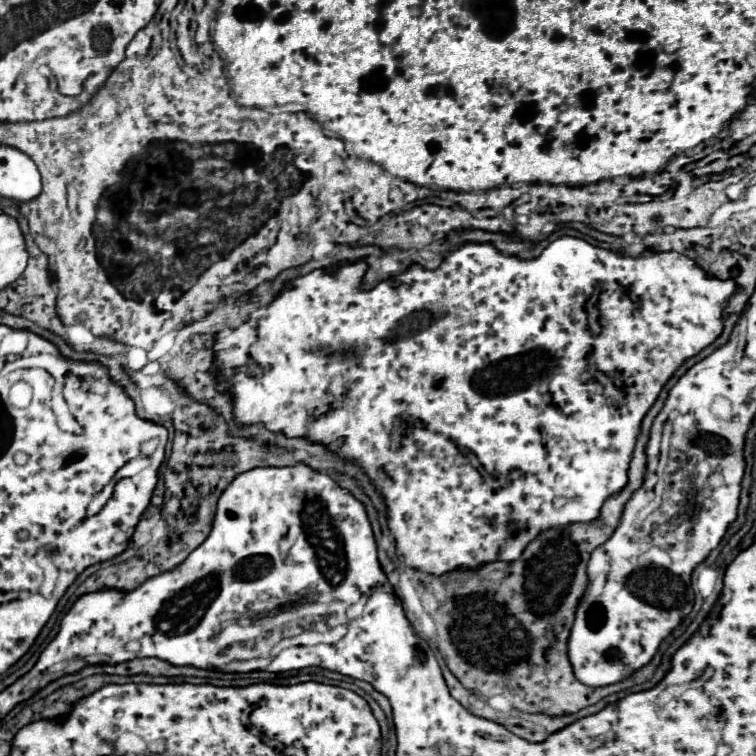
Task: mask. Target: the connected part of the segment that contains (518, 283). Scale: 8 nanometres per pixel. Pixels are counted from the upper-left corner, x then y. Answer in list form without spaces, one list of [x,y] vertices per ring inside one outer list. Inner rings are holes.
[[[560,236],[554,242],[550,242],[540,256],[532,260],[522,260],[518,256],[502,254],[492,242],[486,244],[474,244],[464,242],[456,250],[452,250],[442,264],[436,270],[426,270],[420,262],[412,262],[404,272],[378,282],[372,290],[362,288],[364,274],[368,270],[366,260],[340,260],[332,268],[316,268],[306,276],[298,276],[282,286],[280,292],[272,294],[266,306],[256,306],[246,320],[238,326],[226,326],[214,336],[214,360],[212,370],[216,374],[216,390],[222,394],[230,394],[232,398],[232,414],[238,426],[252,426],[252,424],[264,424],[270,432],[284,434],[286,438],[306,438],[308,442],[318,442],[322,446],[330,446],[332,440],[342,438],[342,448],[336,448],[338,456],[358,464],[376,490],[380,492],[386,510],[388,510],[388,528],[396,540],[396,554],[414,570],[442,576],[448,572],[454,572],[458,568],[464,570],[478,570],[484,564],[490,564],[494,560],[512,562],[518,560],[524,552],[524,548],[538,538],[544,530],[564,530],[570,524],[586,524],[600,518],[600,508],[606,498],[612,494],[622,492],[622,488],[628,484],[628,466],[632,460],[632,452],[636,446],[636,438],[640,434],[642,418],[656,402],[660,390],[668,382],[668,378],[690,358],[702,352],[706,346],[710,346],[720,334],[724,326],[724,308],[728,304],[728,298],[736,290],[736,284],[732,280],[722,280],[708,276],[706,270],[700,268],[700,264],[676,250],[656,252],[652,246],[648,246],[638,256],[624,256],[610,248],[598,248],[590,242],[574,236]],[[604,284],[604,292],[600,294],[600,314],[598,322],[602,326],[610,326],[614,318],[622,318],[624,328],[624,356],[622,364],[616,368],[624,368],[622,382],[626,384],[626,396],[615,406],[608,406],[604,398],[604,388],[600,382],[594,380],[592,364],[588,360],[588,350],[596,348],[596,338],[588,330],[588,314],[576,314],[578,304],[574,304],[574,298],[588,298],[590,286]],[[626,290],[630,290],[630,296],[640,296],[642,300],[632,300]],[[474,458],[480,462],[482,470],[474,470]],[[482,472],[490,476],[492,482],[486,486],[486,480],[482,484]]]

